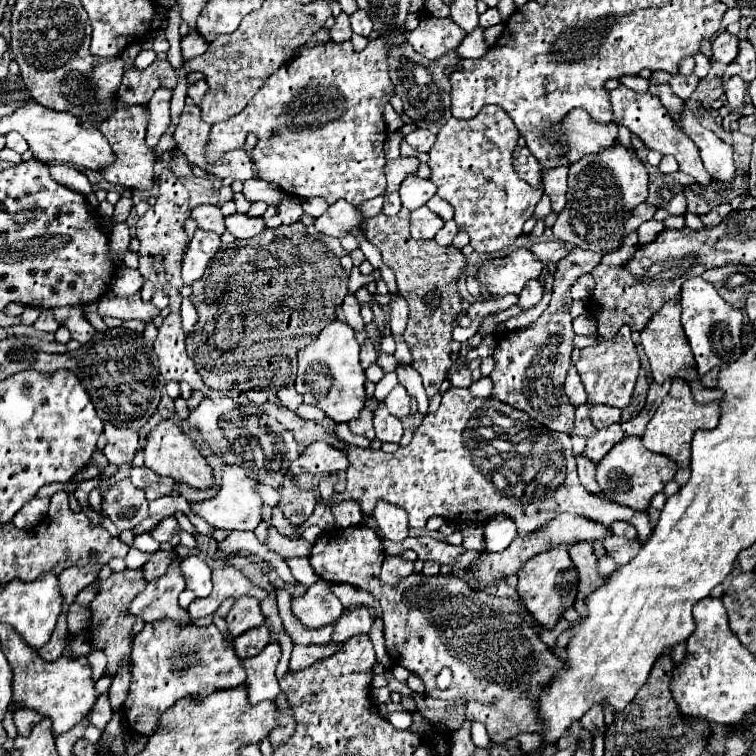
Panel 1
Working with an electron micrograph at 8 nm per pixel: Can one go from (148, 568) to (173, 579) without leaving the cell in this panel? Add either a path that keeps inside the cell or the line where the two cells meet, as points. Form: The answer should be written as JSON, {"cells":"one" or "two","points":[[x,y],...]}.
{"cells":"two","points":[[148,582],[154,581],[155,579],[162,577],[167,572],[167,569],[170,568],[170,564],[174,561],[174,558],[177,555]]}

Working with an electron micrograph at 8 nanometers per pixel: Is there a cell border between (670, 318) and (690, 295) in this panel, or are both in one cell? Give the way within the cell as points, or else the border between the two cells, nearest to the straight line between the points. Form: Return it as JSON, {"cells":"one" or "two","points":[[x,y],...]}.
{"cells":"two","points":[[680,301],[680,306],[682,308],[681,323],[684,332],[686,333],[687,339],[689,340],[696,361],[696,368],[698,374],[702,378]]}

